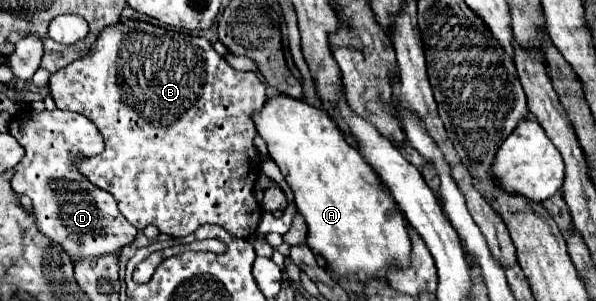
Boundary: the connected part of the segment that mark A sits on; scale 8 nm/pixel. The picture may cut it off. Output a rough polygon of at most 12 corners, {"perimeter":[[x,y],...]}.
{"perimeter":[[326,110],[254,126],[338,276],[410,264],[404,216]]}

